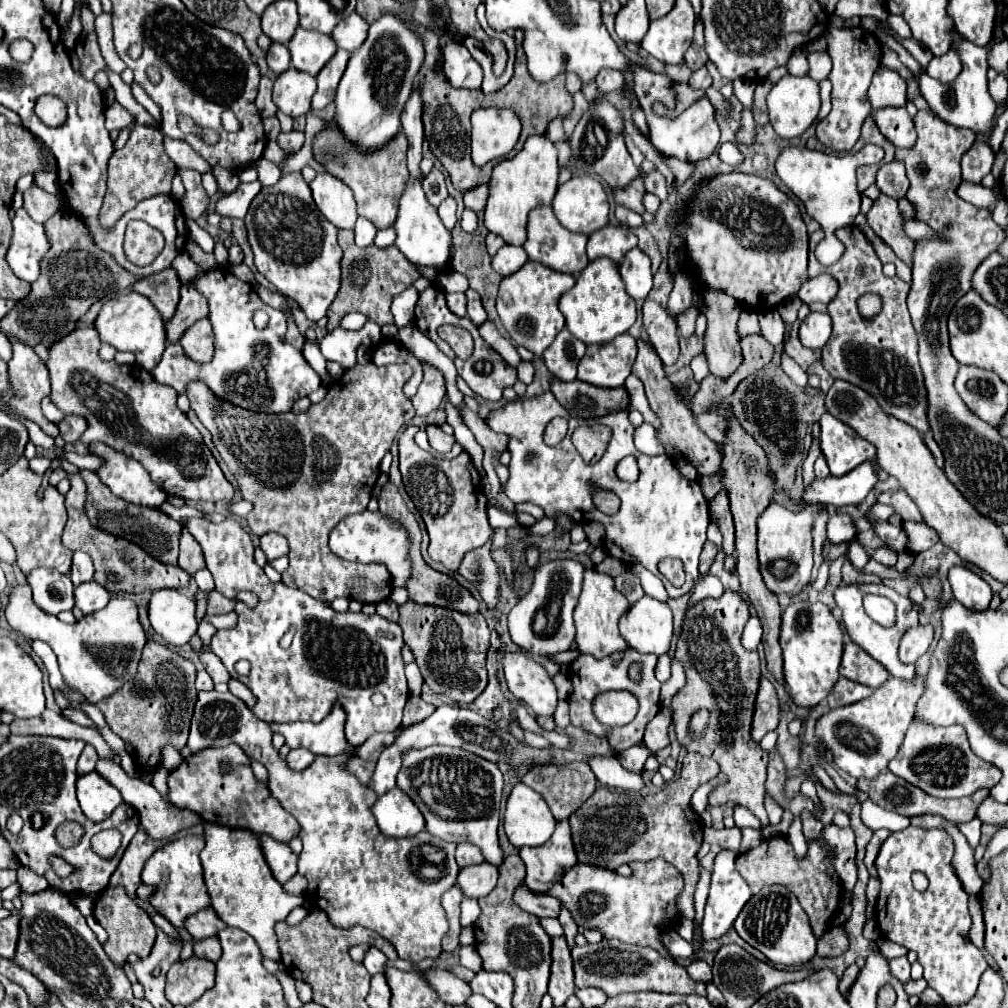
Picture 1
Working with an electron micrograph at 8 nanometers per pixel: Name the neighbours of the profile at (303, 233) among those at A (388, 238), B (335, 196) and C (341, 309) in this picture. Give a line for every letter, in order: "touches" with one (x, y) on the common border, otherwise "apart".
A: apart
B: touches (319, 210)
C: touches (340, 272)

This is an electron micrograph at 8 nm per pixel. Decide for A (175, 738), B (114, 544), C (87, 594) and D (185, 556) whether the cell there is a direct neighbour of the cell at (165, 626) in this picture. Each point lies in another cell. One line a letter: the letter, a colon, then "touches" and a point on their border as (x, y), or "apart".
A: touches (167, 644)
B: touches (164, 588)
C: apart
D: apart

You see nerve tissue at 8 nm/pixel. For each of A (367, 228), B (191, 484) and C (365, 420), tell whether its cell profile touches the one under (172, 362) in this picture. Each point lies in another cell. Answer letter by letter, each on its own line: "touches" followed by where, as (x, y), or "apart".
A: apart
B: touches (164, 383)
C: touches (231, 400)

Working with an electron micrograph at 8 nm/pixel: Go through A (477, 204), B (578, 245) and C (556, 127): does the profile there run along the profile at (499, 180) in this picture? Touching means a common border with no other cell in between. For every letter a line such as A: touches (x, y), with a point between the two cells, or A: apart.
A: touches (487, 199)
B: touches (527, 220)
C: touches (549, 139)

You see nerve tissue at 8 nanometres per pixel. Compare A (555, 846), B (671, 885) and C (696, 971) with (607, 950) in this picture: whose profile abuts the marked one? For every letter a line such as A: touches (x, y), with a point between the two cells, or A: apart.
A: apart
B: touches (637, 944)
C: touches (692, 978)

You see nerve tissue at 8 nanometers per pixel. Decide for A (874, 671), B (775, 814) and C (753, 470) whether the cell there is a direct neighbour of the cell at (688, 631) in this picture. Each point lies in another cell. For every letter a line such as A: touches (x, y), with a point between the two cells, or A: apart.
A: apart
B: touches (766, 811)
C: touches (745, 597)

